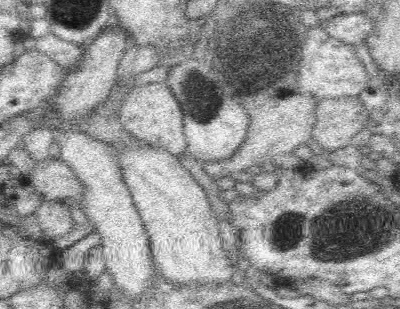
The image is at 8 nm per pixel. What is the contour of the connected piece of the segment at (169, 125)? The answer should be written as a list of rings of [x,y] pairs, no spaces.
[[[167,80],[157,84],[147,84],[141,88],[136,87],[135,90],[127,92],[119,110],[119,117],[123,130],[133,135],[135,139],[145,142],[145,146],[163,149],[176,157],[186,153],[187,139],[183,132],[184,113],[181,104],[169,90]]]

